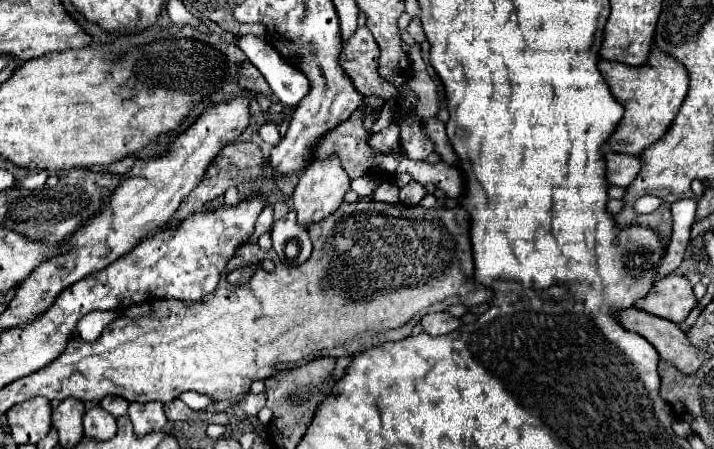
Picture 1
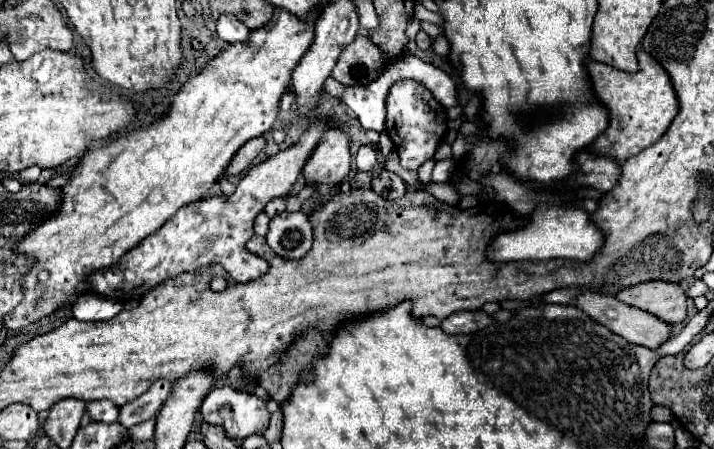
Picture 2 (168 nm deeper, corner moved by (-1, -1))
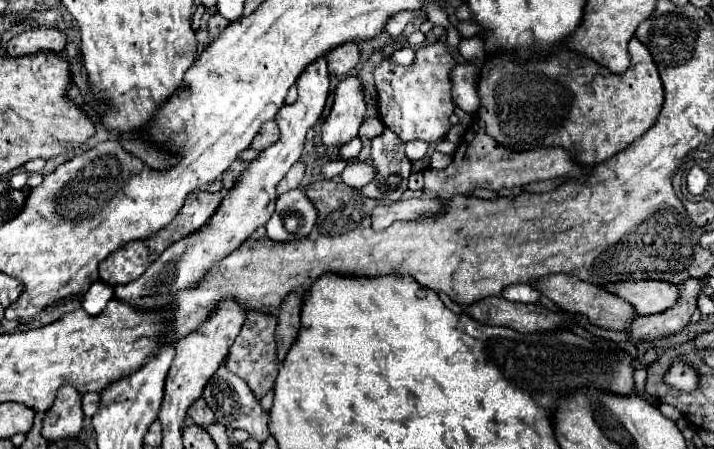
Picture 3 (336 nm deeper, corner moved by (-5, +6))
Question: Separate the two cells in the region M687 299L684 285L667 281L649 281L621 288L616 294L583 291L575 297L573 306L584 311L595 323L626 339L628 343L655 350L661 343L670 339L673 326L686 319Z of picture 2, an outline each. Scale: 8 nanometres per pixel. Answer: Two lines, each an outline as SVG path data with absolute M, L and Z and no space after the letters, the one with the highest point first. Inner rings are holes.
M649 281L621 288L613 294L616 300L638 307L672 326L682 323L687 316L686 287L667 281Z
M583 291L583 293L575 297L573 306L584 311L586 316L591 317L595 323L603 325L603 327L609 329L610 332L626 339L628 343L648 347L653 350L660 347L664 341L668 341L673 331L672 325L660 321L660 319L648 313L648 311L643 311L643 309L638 309L638 307L631 307L631 305L622 303L622 301L616 300L613 294L605 294L604 291Z

